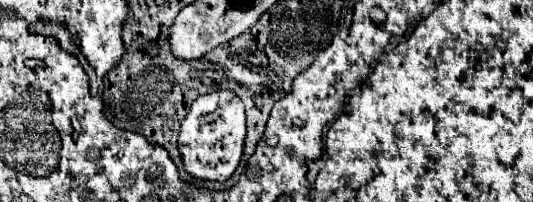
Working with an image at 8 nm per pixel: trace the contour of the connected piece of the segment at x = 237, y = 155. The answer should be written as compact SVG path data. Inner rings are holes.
M213 91L197 97L181 123L179 151L185 169L197 179L225 181L239 165L245 141L245 105L233 91Z

